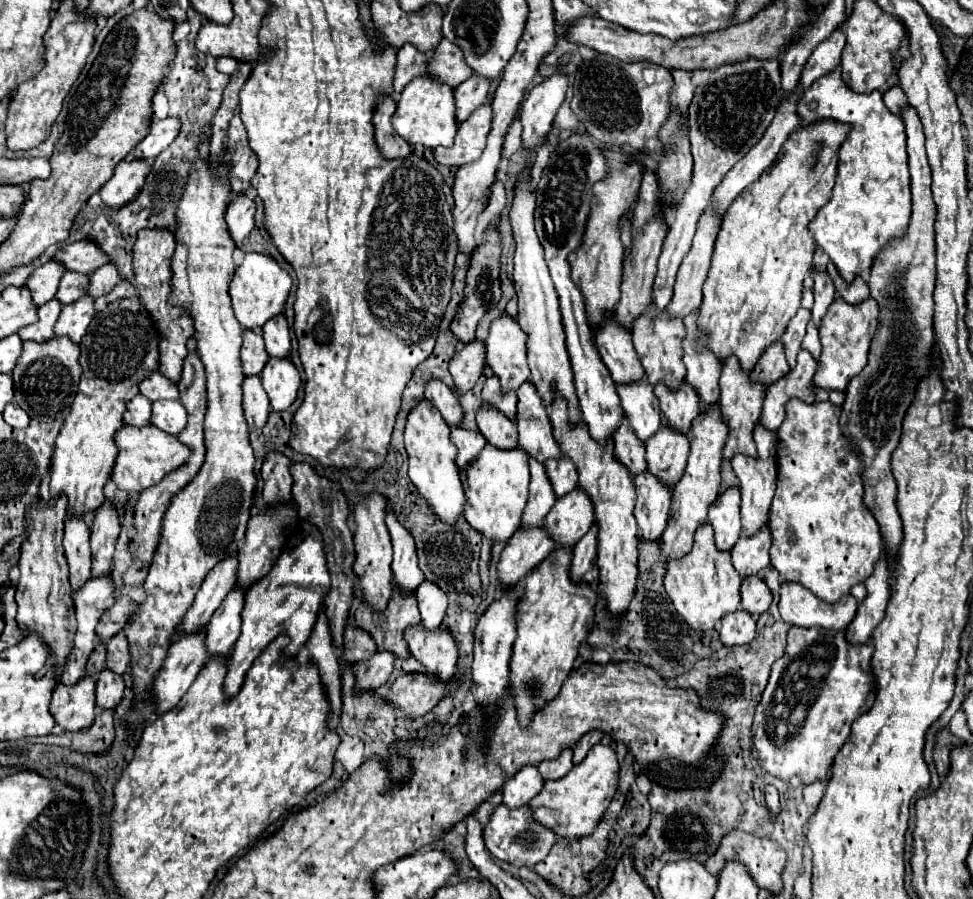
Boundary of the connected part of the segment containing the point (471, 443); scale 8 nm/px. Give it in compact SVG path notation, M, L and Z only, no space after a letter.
M452 428L450 440L454 442L454 446L458 450L458 454L456 454L458 468L466 468L486 446L486 440L484 440L484 436L480 436L480 432L468 432L462 428Z

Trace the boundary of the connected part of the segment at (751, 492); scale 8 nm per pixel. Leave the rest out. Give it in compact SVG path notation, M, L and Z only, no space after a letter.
M760 424L754 430L754 442L758 456L734 456L732 468L740 480L740 492L742 492L742 536L754 536L764 522L768 522L768 510L774 498L776 490L776 432L766 432Z

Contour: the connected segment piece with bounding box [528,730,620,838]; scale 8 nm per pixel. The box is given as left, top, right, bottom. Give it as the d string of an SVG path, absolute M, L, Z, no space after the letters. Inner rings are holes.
M598 730L584 734L580 742L574 746L574 754L572 754L572 764L578 766L574 766L564 778L556 782L544 782L542 792L536 794L536 798L528 804L532 810L532 818L544 828L552 830L556 836L582 838L592 834L602 814L606 812L612 796L616 794L616 772L620 768L616 760L616 750L614 746L604 746L600 742L610 744L610 736ZM594 744L598 746L592 748Z

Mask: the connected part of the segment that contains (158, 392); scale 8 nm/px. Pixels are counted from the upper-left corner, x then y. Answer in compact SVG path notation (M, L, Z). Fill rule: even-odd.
M152 372L152 376L146 376L140 382L140 394L146 396L148 400L176 400L178 392L176 392L176 384L172 384L168 378L160 376L160 372Z

